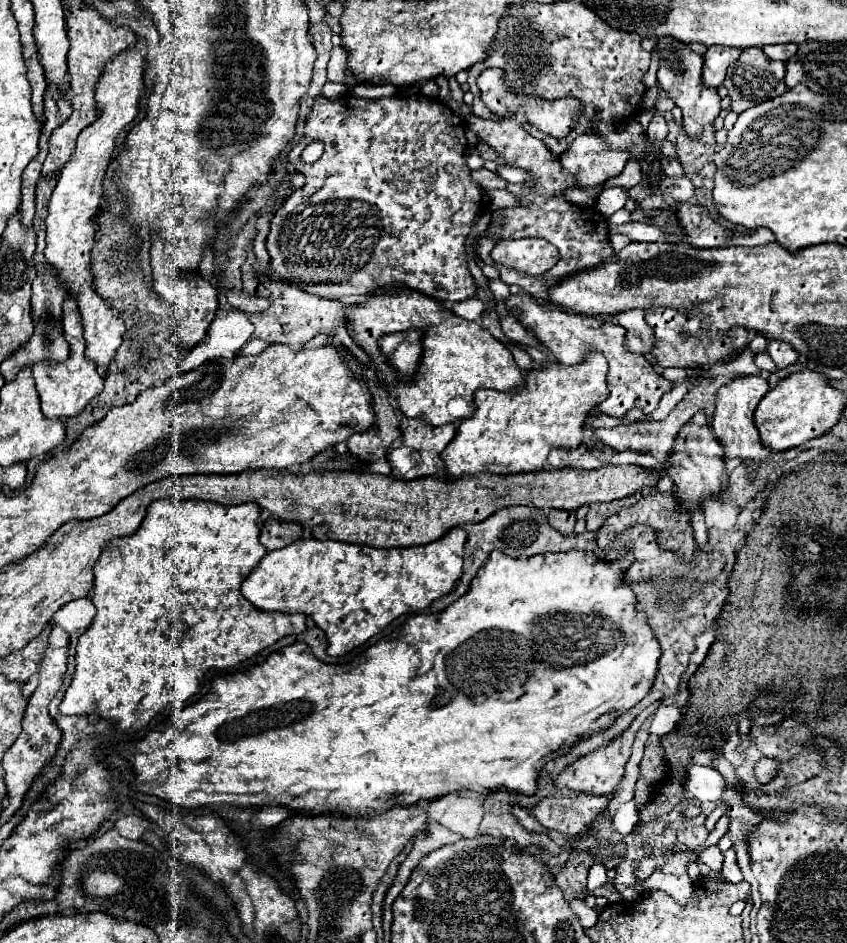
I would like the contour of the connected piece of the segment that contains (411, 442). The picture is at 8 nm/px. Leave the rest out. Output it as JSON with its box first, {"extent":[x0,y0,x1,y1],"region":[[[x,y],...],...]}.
{"extent":[392,417,456,481],"region":[[[402,417],[400,429],[402,429],[402,437],[398,447],[410,447],[416,459],[406,473],[400,473],[394,467],[392,475],[402,481],[426,477],[426,475],[444,475],[444,463],[440,461],[440,453],[454,439],[456,425],[448,423],[448,425],[434,427],[428,425],[426,419]]]}

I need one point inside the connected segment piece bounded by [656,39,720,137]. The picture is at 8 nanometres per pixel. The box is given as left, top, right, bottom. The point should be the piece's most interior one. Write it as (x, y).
(680, 68)

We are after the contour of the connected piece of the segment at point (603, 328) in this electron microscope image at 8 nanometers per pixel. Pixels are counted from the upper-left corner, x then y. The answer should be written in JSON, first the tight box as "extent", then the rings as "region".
{"extent":[506,295,672,417],"region":[[[510,295],[506,299],[508,309],[518,309],[520,317],[518,321],[528,327],[540,343],[544,343],[552,355],[558,359],[560,365],[578,365],[586,359],[588,353],[598,351],[606,355],[608,359],[608,397],[596,407],[598,411],[612,415],[612,417],[624,417],[626,411],[640,407],[646,415],[650,415],[656,407],[658,401],[664,393],[672,389],[672,383],[666,381],[642,355],[632,353],[626,347],[626,331],[620,325],[614,325],[610,321],[602,321],[598,317],[588,317],[588,315],[574,315],[560,311],[550,305],[540,305],[528,297],[522,295]]]}

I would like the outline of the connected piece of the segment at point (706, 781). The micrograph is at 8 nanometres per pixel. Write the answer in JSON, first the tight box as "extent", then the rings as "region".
{"extent":[684,765,728,803],"region":[[[692,765],[688,767],[688,781],[684,783],[684,787],[688,799],[718,803],[724,797],[728,783],[714,767]]]}

